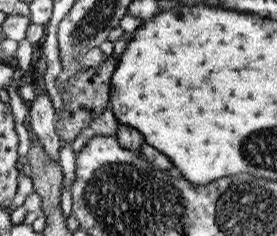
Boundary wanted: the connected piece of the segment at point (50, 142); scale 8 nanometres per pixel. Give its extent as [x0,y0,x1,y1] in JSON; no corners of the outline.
[26,92,62,164]

